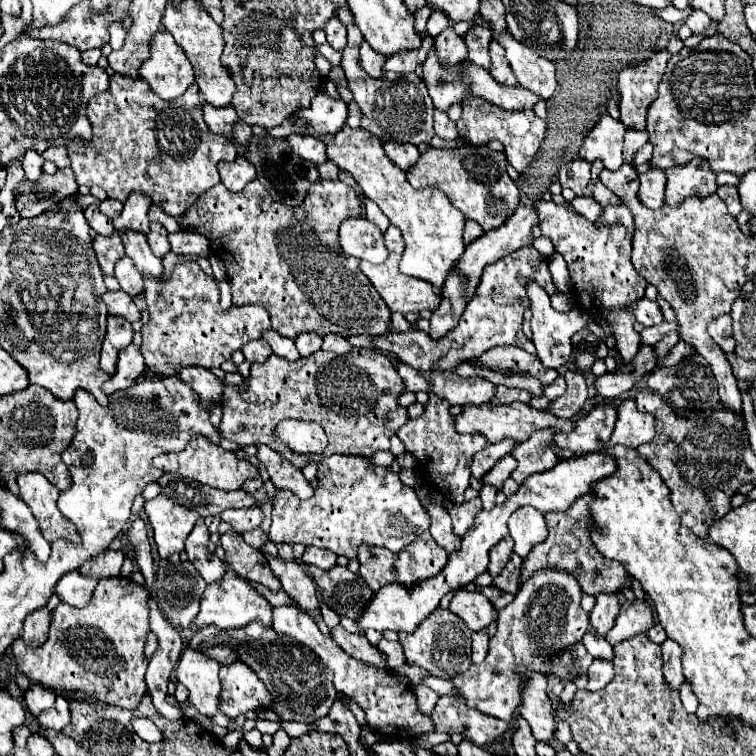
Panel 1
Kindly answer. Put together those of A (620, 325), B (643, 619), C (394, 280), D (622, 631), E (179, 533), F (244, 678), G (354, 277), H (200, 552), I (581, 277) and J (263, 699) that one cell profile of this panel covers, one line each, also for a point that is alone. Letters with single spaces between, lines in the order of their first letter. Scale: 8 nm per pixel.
A I
B D
C
E
F J
G
H

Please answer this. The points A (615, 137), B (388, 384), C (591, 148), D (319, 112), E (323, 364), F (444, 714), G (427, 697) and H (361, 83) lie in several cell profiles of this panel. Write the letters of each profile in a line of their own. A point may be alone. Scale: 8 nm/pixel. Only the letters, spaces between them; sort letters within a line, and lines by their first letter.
A C
B E
D
F
G
H

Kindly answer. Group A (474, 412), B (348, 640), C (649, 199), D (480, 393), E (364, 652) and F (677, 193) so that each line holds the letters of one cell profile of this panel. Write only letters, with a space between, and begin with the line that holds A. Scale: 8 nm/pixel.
A
B E
C
D
F

